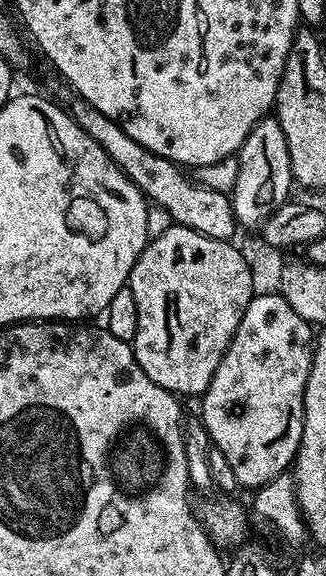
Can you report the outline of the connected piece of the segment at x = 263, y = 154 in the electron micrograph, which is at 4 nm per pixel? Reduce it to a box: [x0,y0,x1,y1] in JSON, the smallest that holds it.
[232,116,295,231]

